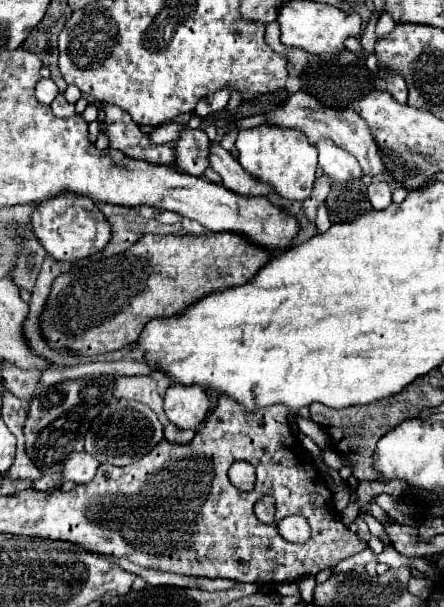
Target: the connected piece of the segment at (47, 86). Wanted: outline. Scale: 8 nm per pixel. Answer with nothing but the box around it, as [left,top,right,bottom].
[35,79,59,105]

